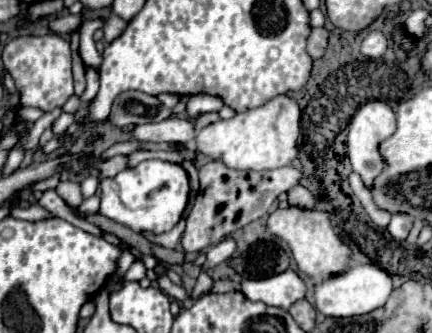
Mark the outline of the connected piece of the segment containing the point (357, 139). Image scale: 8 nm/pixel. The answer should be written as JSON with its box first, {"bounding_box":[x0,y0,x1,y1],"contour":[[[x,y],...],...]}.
{"bounding_box":[347,100,397,190],"contour":[[[381,100],[363,104],[353,114],[353,118],[349,122],[349,152],[347,152],[347,156],[351,160],[353,170],[361,176],[361,180],[363,180],[367,190],[373,190],[375,178],[383,172],[385,158],[379,154],[379,146],[381,146],[381,142],[385,142],[395,132],[395,126],[397,126],[397,118],[395,118],[393,110]]]}

